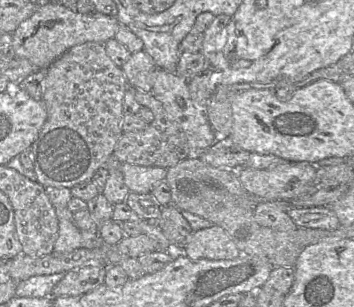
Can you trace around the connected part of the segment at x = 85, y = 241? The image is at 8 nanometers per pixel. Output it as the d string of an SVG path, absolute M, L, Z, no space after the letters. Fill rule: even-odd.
M55 208L58 219L58 237L54 252L70 252L78 248L98 248L106 244L102 238L90 232L81 231L74 223L73 213L68 208Z

